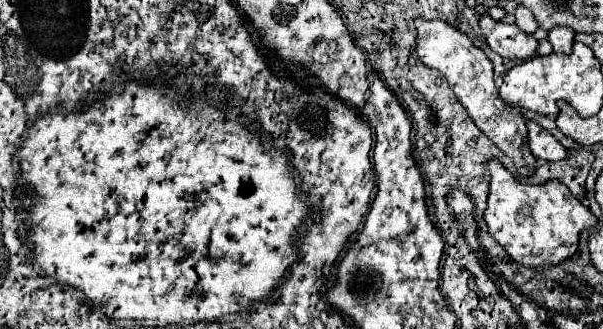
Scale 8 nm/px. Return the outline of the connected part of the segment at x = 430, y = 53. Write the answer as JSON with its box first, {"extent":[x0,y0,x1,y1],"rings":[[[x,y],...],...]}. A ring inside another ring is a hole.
{"extent":[414,17,536,177],"rings":[[[418,17],[414,23],[416,23],[416,29],[418,29],[416,51],[418,51],[420,61],[424,65],[440,71],[446,77],[450,89],[454,91],[458,101],[464,105],[464,109],[468,111],[472,121],[482,129],[482,133],[492,143],[496,143],[502,149],[504,155],[508,155],[514,161],[514,165],[516,165],[516,169],[522,177],[530,177],[530,173],[534,171],[536,159],[526,145],[524,117],[516,115],[514,109],[504,99],[500,99],[498,89],[496,89],[494,79],[492,79],[492,75],[494,75],[492,61],[486,57],[486,53],[482,49],[478,49],[468,39],[468,35],[450,27],[446,21],[440,21],[440,19],[428,21],[424,17]]]}

